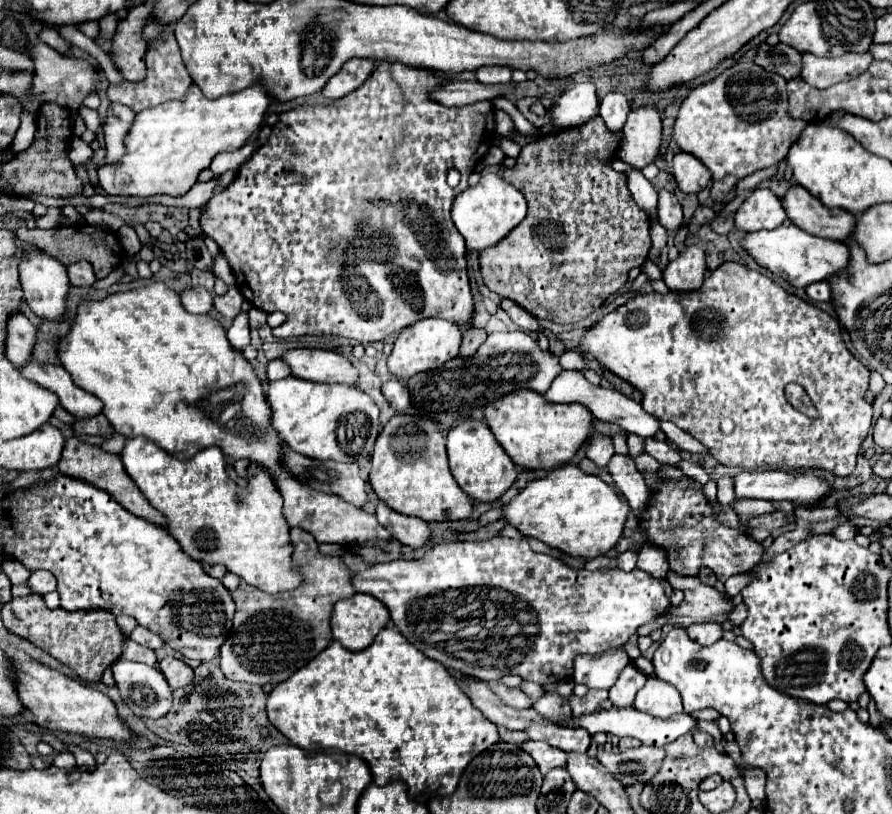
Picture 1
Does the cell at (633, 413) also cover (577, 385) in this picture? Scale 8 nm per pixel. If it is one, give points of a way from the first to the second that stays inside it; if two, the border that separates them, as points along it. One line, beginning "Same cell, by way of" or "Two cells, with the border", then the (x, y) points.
Same cell, by way of (606, 407)

